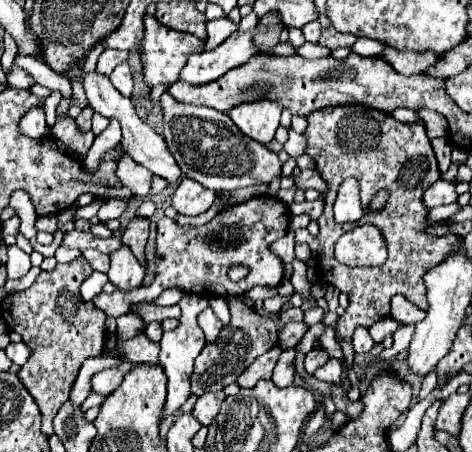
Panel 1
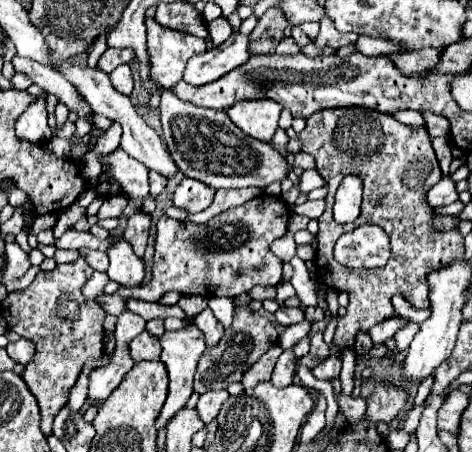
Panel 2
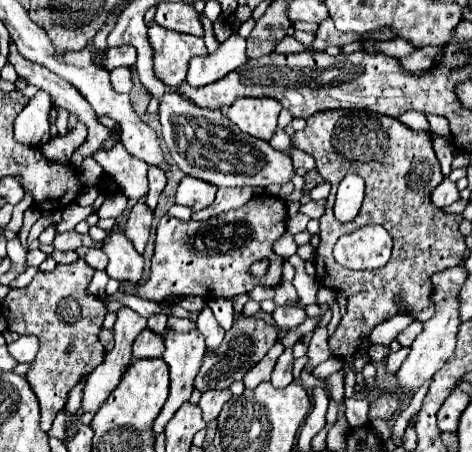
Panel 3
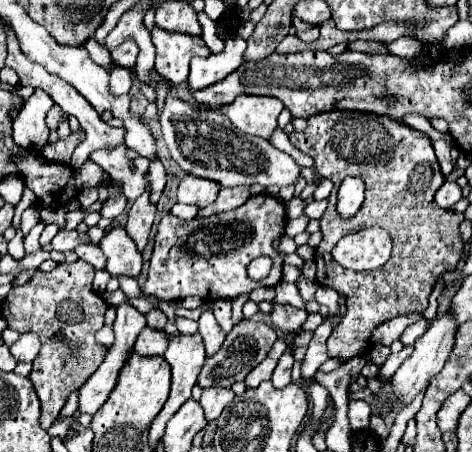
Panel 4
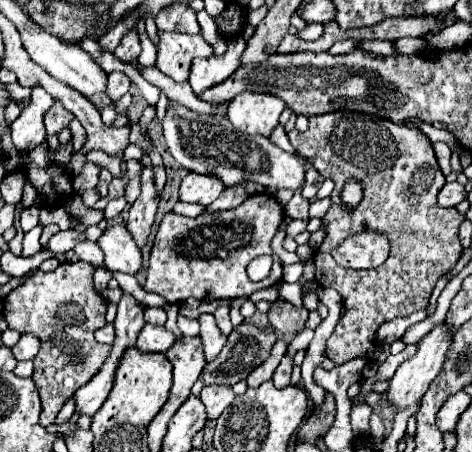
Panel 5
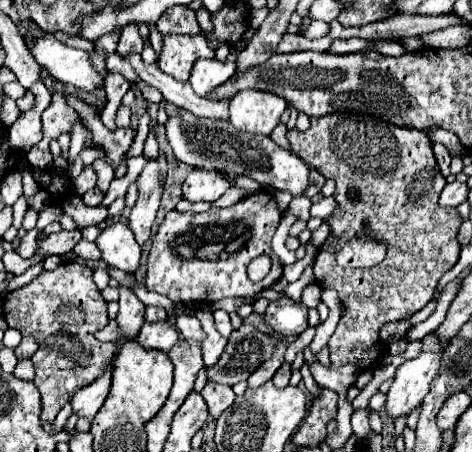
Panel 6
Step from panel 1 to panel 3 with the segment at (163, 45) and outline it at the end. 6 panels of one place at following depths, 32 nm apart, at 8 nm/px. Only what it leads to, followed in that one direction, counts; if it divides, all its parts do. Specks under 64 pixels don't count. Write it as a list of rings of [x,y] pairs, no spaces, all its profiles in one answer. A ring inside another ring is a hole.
[[[158,24],[148,26],[150,44],[154,48],[154,74],[170,88],[184,82],[188,60],[192,56],[206,56],[208,48],[202,38],[172,32]]]

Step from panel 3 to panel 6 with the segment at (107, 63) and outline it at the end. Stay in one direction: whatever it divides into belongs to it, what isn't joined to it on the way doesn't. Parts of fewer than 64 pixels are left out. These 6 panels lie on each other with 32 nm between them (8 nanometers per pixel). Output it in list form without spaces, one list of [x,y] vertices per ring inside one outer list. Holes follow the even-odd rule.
[[[128,24],[128,26],[122,30],[122,36],[120,36],[116,54],[126,56],[128,52],[142,52],[142,48],[144,48],[144,42],[142,42],[142,38],[140,38],[138,26],[136,26],[136,24]]]

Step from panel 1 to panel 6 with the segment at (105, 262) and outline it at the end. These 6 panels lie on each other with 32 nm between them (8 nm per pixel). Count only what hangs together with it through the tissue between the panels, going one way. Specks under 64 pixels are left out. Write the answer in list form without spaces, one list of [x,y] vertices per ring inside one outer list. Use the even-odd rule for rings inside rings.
[[[80,240],[76,246],[74,246],[74,254],[76,256],[82,256],[82,258],[88,258],[88,260],[96,260],[100,258],[100,250],[94,242],[86,242],[86,240]]]

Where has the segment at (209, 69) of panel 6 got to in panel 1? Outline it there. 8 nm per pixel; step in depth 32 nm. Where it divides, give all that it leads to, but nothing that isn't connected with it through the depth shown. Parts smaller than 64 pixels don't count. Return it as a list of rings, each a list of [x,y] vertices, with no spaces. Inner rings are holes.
[[[234,32],[226,42],[222,42],[216,50],[192,54],[188,64],[182,70],[182,80],[194,86],[208,84],[224,76],[228,70],[244,64],[250,56],[256,54],[252,44],[252,32]]]

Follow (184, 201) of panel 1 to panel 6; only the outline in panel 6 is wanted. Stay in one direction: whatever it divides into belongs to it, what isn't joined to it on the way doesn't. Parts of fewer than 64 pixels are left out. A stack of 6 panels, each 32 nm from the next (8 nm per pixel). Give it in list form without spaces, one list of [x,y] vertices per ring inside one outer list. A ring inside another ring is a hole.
[[[196,168],[188,174],[184,186],[182,186],[182,196],[192,200],[192,202],[214,202],[218,200],[228,188],[230,188],[230,180],[220,174],[220,172],[212,172],[206,168]]]

